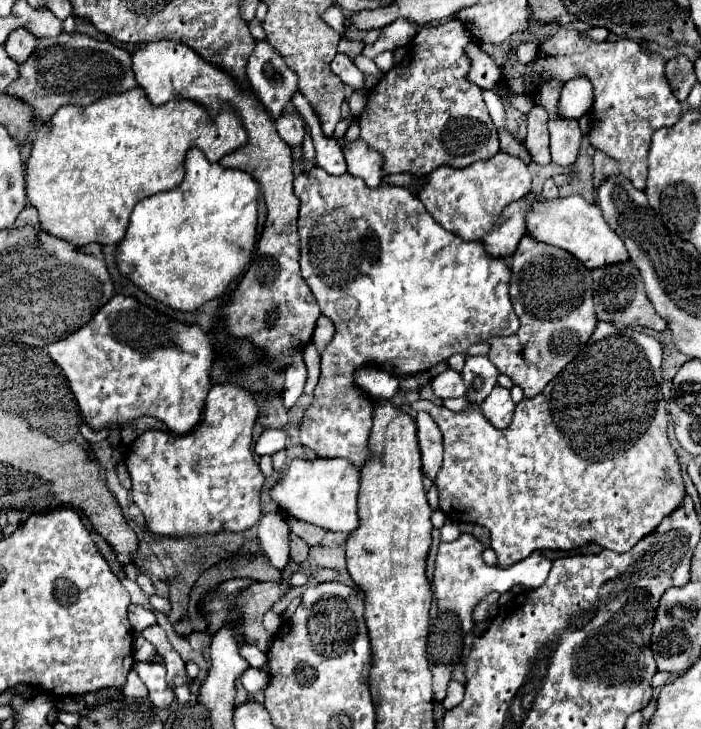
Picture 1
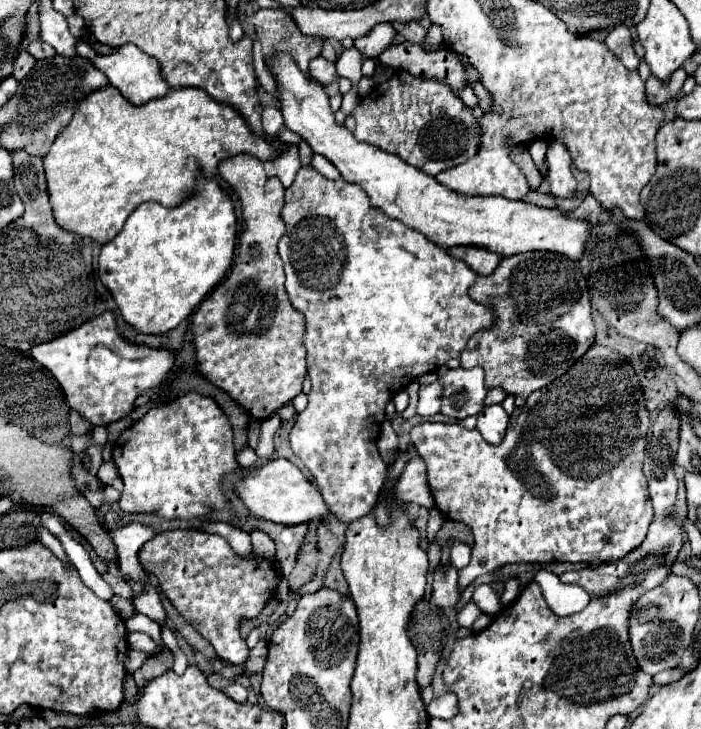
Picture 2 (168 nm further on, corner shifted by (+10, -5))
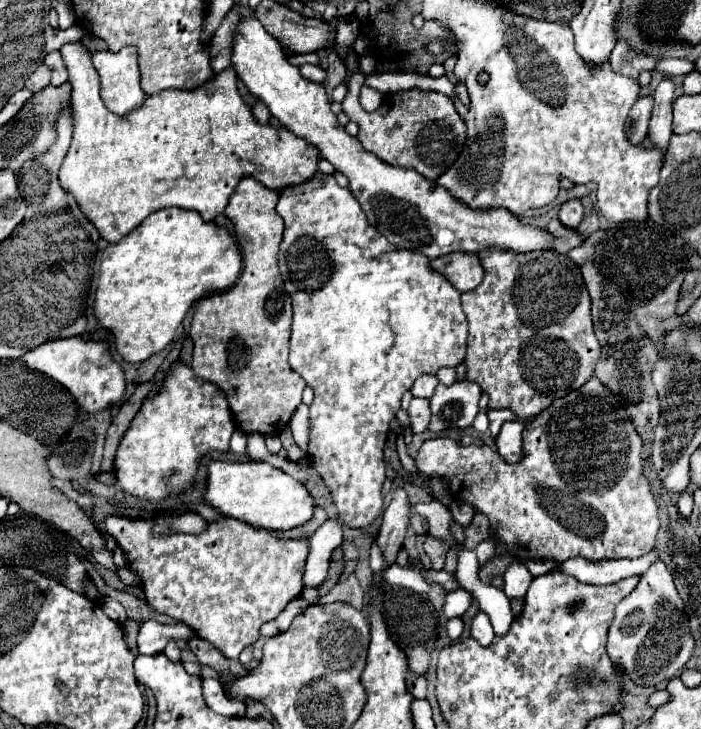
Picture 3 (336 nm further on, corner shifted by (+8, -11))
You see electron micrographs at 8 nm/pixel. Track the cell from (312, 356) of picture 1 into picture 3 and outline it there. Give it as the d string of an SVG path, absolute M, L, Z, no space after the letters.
M299 405L299 409L295 411L291 423L289 423L291 431L293 431L293 439L295 443L303 449L303 453L307 451L307 439L309 439L309 407L307 405Z

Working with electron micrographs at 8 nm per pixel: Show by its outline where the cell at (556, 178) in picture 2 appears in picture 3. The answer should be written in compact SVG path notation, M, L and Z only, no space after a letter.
M571 199L571 201L565 201L565 203L561 205L559 221L561 221L565 227L577 231L579 223L583 221L583 215L585 215L585 213L583 213L583 205L581 205L581 201L579 201L579 199Z

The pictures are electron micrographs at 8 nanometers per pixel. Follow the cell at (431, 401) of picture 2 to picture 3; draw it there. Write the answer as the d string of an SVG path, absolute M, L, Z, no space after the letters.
M413 399L409 409L407 409L413 433L421 433L421 431L427 429L427 423L431 419L431 411L429 411L427 403L429 403L427 399Z

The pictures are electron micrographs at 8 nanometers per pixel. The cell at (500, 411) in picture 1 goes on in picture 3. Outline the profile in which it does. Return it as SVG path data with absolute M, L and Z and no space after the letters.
M507 421L501 427L501 433L497 437L497 449L507 463L519 463L523 459L523 429L525 425L521 421Z

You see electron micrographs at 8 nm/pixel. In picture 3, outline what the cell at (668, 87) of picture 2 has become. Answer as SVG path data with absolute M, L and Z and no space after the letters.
M653 97L637 99L637 103L631 107L627 123L625 123L625 131L633 145L639 145L645 141L647 125L651 119L651 109L653 109Z

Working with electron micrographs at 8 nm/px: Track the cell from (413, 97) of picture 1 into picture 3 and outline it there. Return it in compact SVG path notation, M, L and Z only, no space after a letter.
M359 72L349 75L347 79L347 97L341 103L343 111L351 121L359 125L359 141L365 151L377 155L381 161L391 163L393 167L415 169L425 179L435 181L451 163L457 159L465 143L465 123L453 107L453 101L441 93L423 93L417 89L399 91L385 95L383 105L367 113L359 103L359 87L364 84L365 76Z

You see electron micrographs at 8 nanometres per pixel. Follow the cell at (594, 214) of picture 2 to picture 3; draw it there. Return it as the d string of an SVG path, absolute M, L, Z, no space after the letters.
M551 219L545 231L549 231L549 235L555 241L555 243L551 243L551 249L555 249L559 253L567 253L569 249L581 245L581 235L577 231L567 231L567 227L563 227L559 223L559 219Z

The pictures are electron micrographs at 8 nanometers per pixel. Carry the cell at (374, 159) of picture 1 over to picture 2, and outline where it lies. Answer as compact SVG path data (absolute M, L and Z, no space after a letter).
M277 55L269 69L273 71L277 83L279 83L279 91L281 91L281 111L283 111L283 119L287 129L299 133L313 149L313 153L319 153L323 157L327 157L341 173L341 177L347 183L357 183L371 199L371 205L379 207L383 213L387 213L389 217L401 221L403 225L421 231L423 235L427 235L429 239L433 239L437 245L441 247L455 247L455 245L481 245L481 247L489 247L489 249L497 249L497 253L501 255L513 255L513 253L523 253L523 251L553 251L553 253L561 253L573 261L579 261L583 257L585 251L585 243L589 239L589 233L593 229L593 223L589 223L587 219L573 219L567 217L565 211L561 209L545 209L545 207L537 207L525 201L511 201L505 197L467 197L467 195L459 195L449 191L447 187L439 185L435 181L435 177L425 175L423 171L419 171L417 167L405 163L401 157L385 153L369 143L359 143L355 141L353 133L347 131L343 125L337 125L331 109L329 109L329 97L323 89L321 83L307 79L299 67L295 65L295 61L291 61L289 55Z

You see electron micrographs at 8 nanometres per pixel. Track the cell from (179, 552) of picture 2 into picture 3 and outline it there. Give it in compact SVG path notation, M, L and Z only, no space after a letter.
M121 515L105 517L105 531L117 541L131 571L141 579L149 605L153 605L157 613L165 613L181 623L187 623L197 637L213 643L229 659L237 659L245 647L253 645L259 637L261 625L275 619L287 603L297 599L305 589L303 573L309 555L307 539L275 537L269 529L257 529L233 517L209 521L207 529L199 535L157 535L153 533L153 525L153 519L133 519Z

